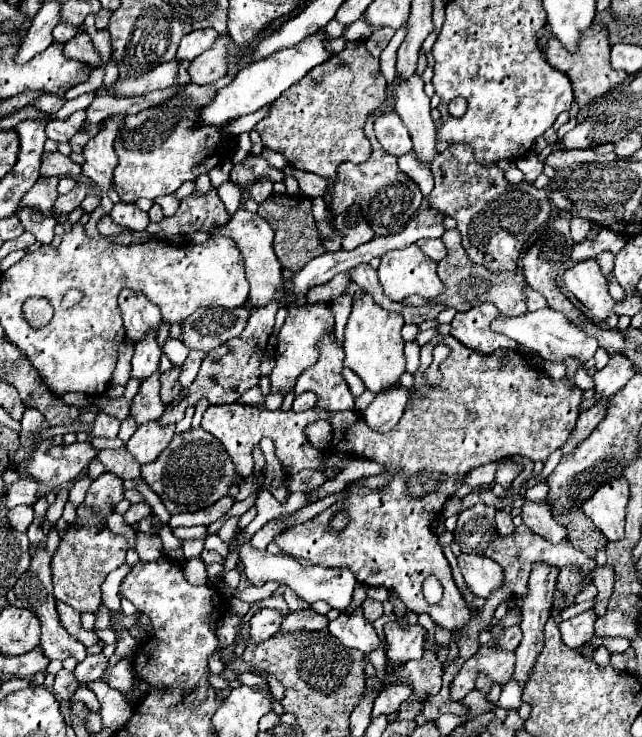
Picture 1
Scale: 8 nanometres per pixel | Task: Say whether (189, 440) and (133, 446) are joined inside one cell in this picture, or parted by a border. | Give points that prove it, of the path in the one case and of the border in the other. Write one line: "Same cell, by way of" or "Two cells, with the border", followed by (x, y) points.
Two cells, with the border (141, 466), (156, 461), (160, 453), (172, 442), (175, 434)

